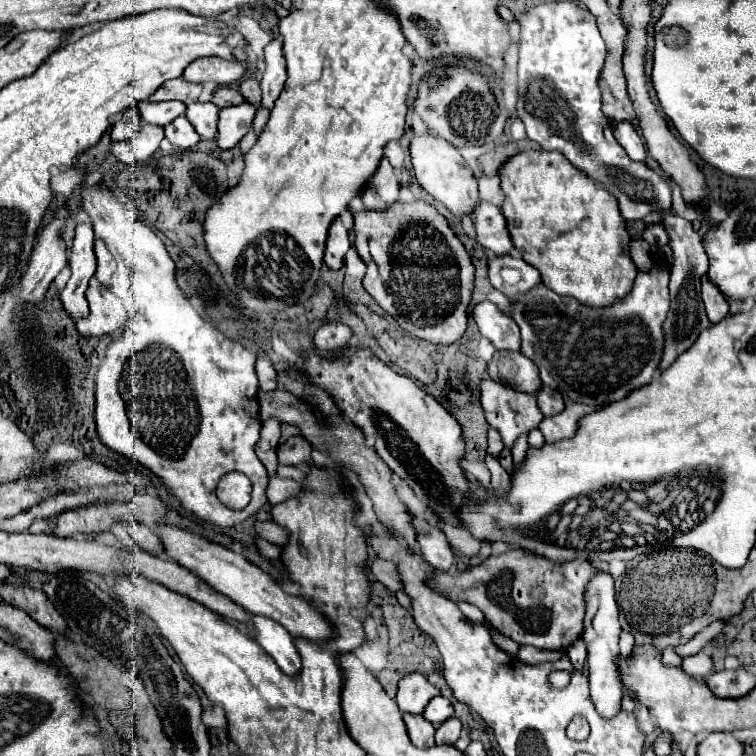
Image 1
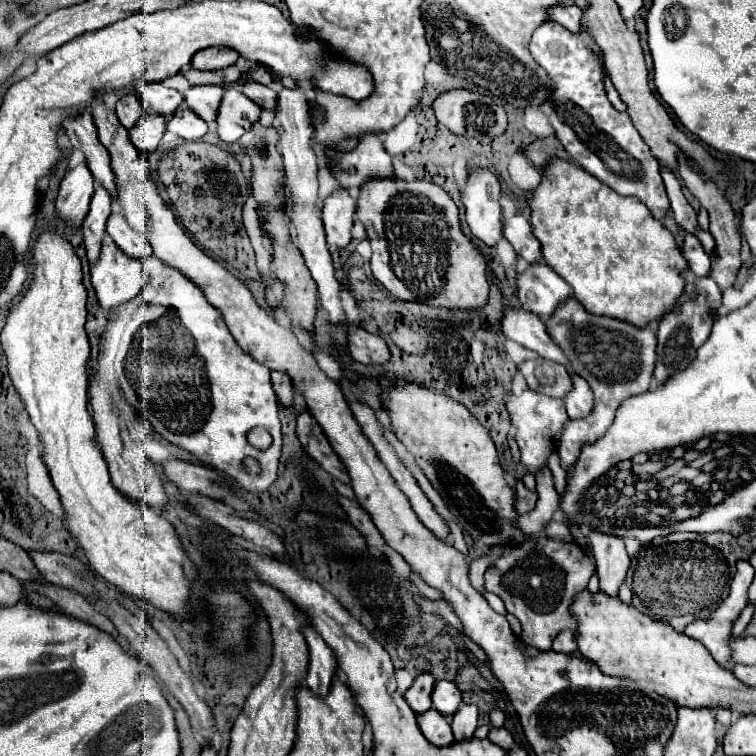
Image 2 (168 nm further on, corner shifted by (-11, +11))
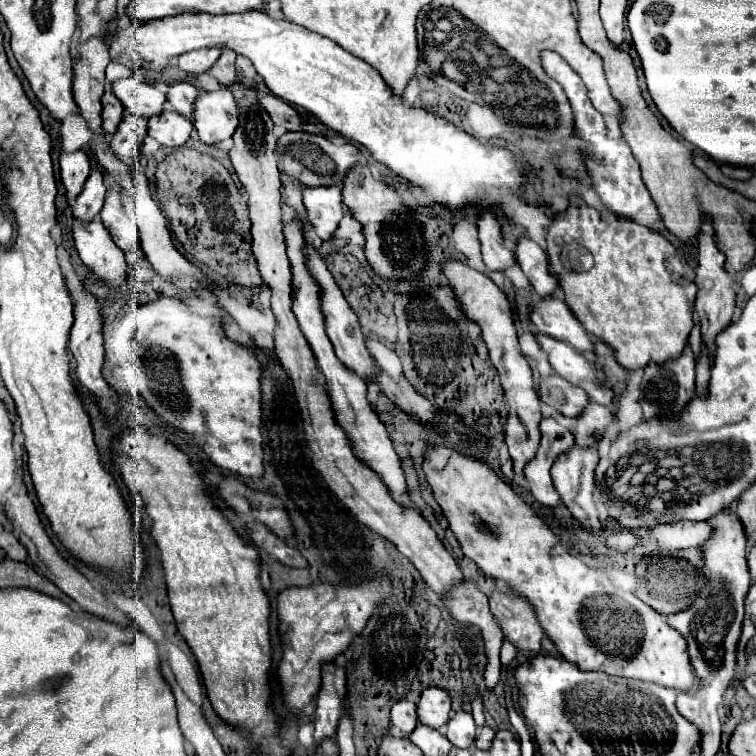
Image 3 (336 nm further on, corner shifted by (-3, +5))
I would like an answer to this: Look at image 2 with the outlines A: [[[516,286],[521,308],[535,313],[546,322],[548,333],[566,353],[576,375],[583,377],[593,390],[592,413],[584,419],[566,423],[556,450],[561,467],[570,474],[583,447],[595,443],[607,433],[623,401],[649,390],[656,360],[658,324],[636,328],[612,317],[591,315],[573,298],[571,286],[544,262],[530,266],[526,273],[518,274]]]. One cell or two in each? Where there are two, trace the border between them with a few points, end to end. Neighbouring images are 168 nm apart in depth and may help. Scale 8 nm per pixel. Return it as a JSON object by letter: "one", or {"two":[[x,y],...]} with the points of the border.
{"A":{"two":[[572,298],[570,297],[546,322]]}}

